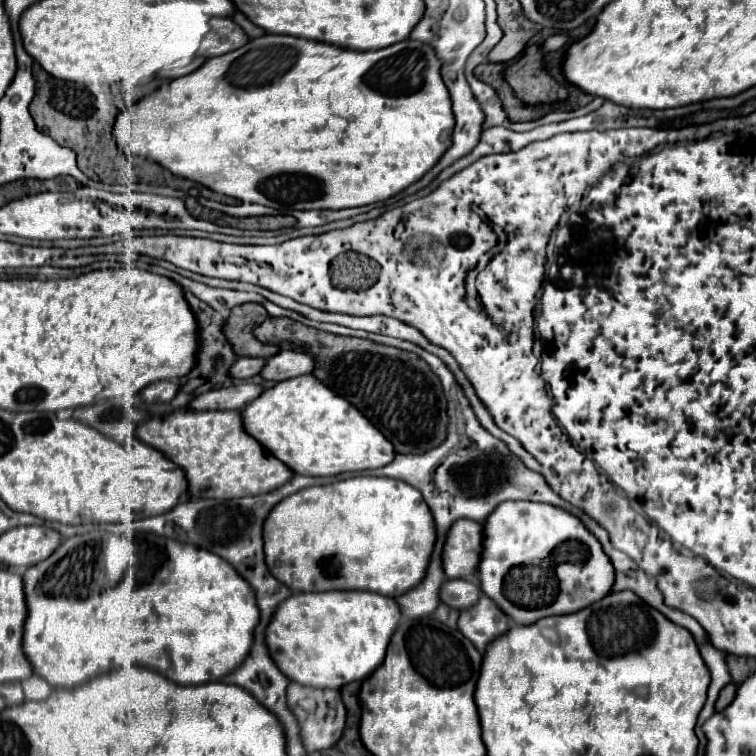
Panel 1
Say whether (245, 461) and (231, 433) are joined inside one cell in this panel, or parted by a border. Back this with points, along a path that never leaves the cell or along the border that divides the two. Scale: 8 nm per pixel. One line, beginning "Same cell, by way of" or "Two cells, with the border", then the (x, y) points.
Same cell, by way of (244, 445)

